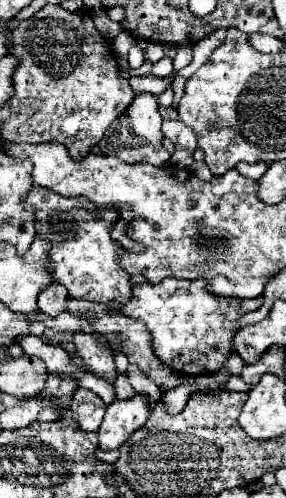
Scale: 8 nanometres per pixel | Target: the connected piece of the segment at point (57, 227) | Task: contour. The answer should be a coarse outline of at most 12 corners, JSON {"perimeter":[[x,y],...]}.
{"perimeter":[[30,188],[50,274],[72,298],[132,296],[112,208]]}

